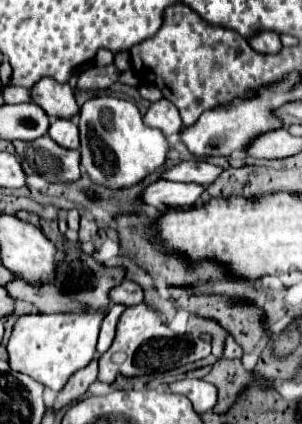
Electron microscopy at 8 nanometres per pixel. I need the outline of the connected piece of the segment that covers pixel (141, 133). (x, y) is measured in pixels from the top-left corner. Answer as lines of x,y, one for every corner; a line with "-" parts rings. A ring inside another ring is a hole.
95,96
81,106
81,166
93,182
109,188
129,188
167,160
169,144
161,130
143,124
139,108
121,98

